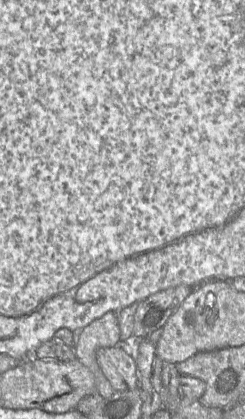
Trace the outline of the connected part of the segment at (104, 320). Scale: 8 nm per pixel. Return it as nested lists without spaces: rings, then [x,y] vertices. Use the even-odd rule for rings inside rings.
[[[107,312],[83,328],[78,340],[75,337],[77,360],[93,373],[96,390],[104,399],[111,397],[115,390],[99,367],[97,352],[101,348],[115,347],[120,343],[117,312]]]

